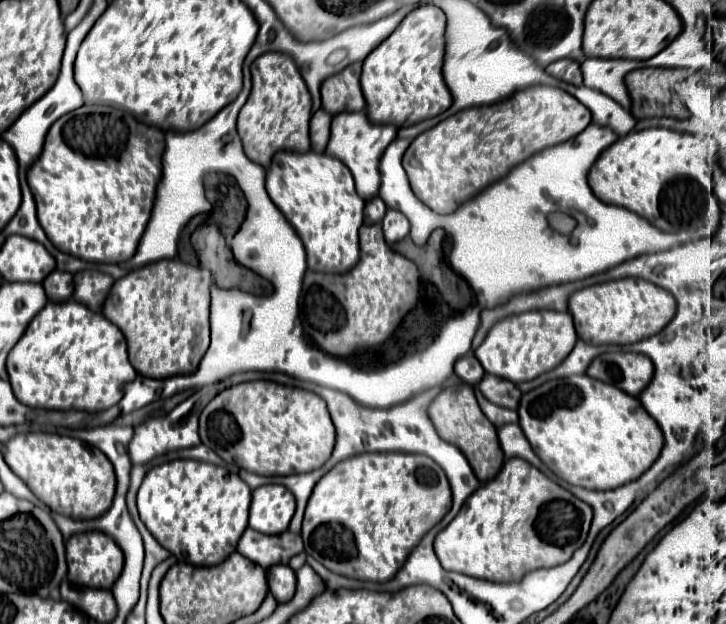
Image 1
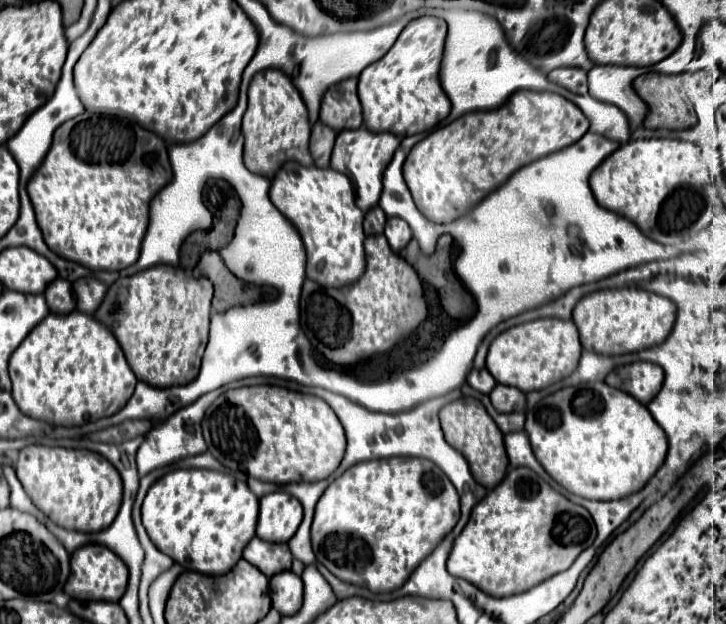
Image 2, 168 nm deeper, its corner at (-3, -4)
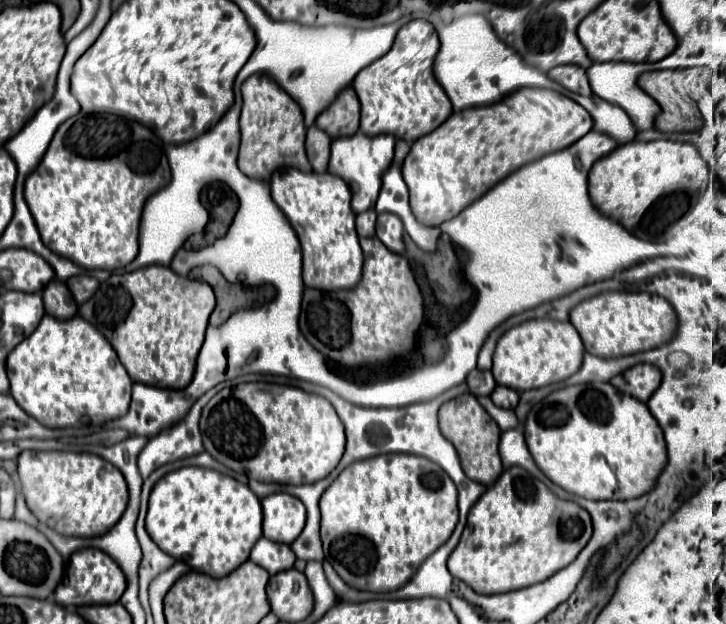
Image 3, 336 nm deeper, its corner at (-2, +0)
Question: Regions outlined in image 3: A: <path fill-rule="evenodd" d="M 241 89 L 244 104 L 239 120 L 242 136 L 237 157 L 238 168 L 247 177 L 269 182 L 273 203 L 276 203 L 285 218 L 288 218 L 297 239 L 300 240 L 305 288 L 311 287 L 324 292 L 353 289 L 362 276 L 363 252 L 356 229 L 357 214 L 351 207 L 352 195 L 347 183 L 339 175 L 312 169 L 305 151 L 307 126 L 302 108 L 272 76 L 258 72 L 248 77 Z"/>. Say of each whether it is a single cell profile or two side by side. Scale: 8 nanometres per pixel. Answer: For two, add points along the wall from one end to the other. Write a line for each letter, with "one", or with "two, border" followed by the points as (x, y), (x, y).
A: two, border (312, 171), (300, 170), (284, 165), (277, 167), (271, 173), (269, 181)

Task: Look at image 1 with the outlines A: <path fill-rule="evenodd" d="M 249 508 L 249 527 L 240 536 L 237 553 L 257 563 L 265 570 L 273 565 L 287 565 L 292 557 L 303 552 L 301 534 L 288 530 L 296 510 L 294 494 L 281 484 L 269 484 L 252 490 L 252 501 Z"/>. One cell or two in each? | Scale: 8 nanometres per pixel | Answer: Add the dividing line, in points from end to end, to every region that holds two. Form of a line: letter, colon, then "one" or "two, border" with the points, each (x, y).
A: two, border (249, 527), (266, 534), (278, 534), (287, 530)

